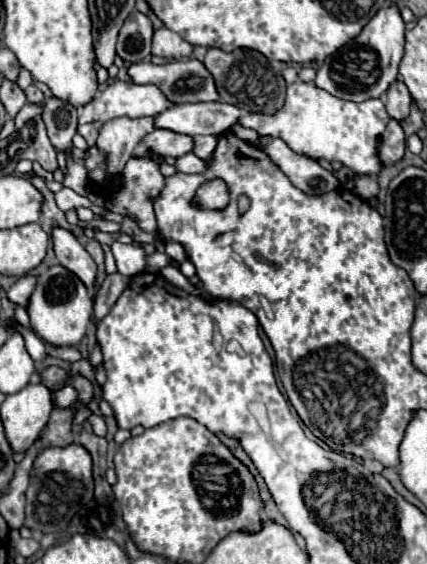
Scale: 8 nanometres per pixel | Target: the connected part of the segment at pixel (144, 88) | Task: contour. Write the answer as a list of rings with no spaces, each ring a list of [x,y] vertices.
[[[114,81],[88,105],[80,107],[78,123],[108,121],[114,117],[154,117],[174,103],[156,85],[136,85]]]

